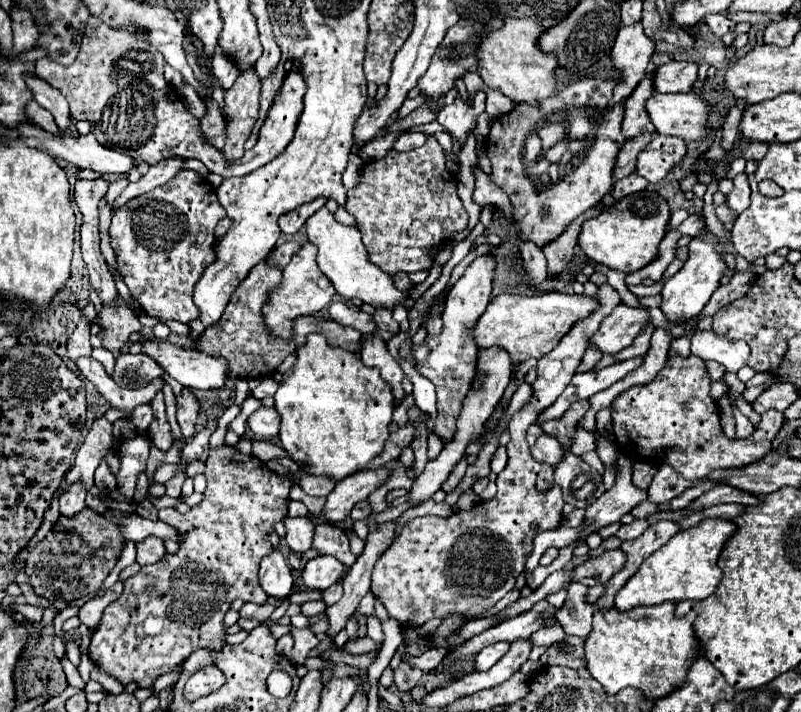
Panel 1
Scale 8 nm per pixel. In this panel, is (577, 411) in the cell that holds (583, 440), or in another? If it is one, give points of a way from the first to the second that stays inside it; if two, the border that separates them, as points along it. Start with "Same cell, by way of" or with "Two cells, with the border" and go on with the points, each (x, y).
Two cells, with the border (569, 451), (572, 444), (572, 439), (574, 438), (574, 433), (576, 432), (578, 426)

